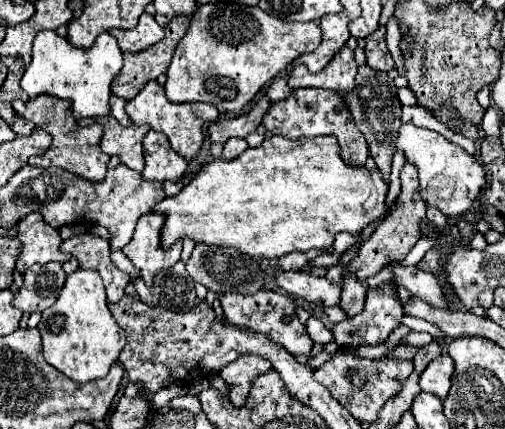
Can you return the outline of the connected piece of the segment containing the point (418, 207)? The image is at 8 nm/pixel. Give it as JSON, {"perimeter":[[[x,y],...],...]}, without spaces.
{"perimeter":[[[406,161],[404,169],[400,173],[400,179],[402,179],[402,191],[396,199],[396,209],[382,221],[382,225],[378,225],[378,229],[372,233],[372,237],[360,245],[358,255],[348,265],[344,265],[344,275],[354,275],[356,279],[364,281],[364,279],[376,275],[390,261],[402,261],[408,255],[408,251],[416,245],[416,241],[420,239],[418,225],[426,217],[426,203],[420,197],[416,167]]]}

